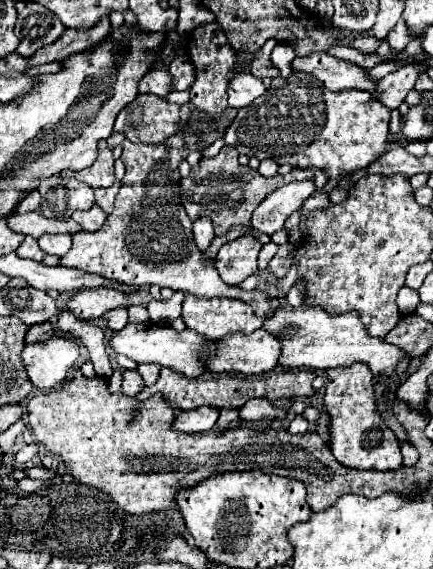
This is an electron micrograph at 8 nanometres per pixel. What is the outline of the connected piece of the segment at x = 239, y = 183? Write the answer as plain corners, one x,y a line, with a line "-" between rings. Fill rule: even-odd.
225,145
217,157
211,157
211,159
203,157
199,161
199,165
191,169
189,177
181,179
181,201
183,201
183,207
185,207
187,215
191,217
191,221
197,221
201,217
211,219
215,225
215,235
221,237
235,225
249,225
251,215
257,209
257,205
269,193
273,193
275,189
285,185
283,177
289,177
289,181
309,181
309,179
313,179
313,171
293,169
287,175
275,175
275,177
267,179
267,177
259,175
259,171
255,171
247,165
241,165
237,161
237,149

